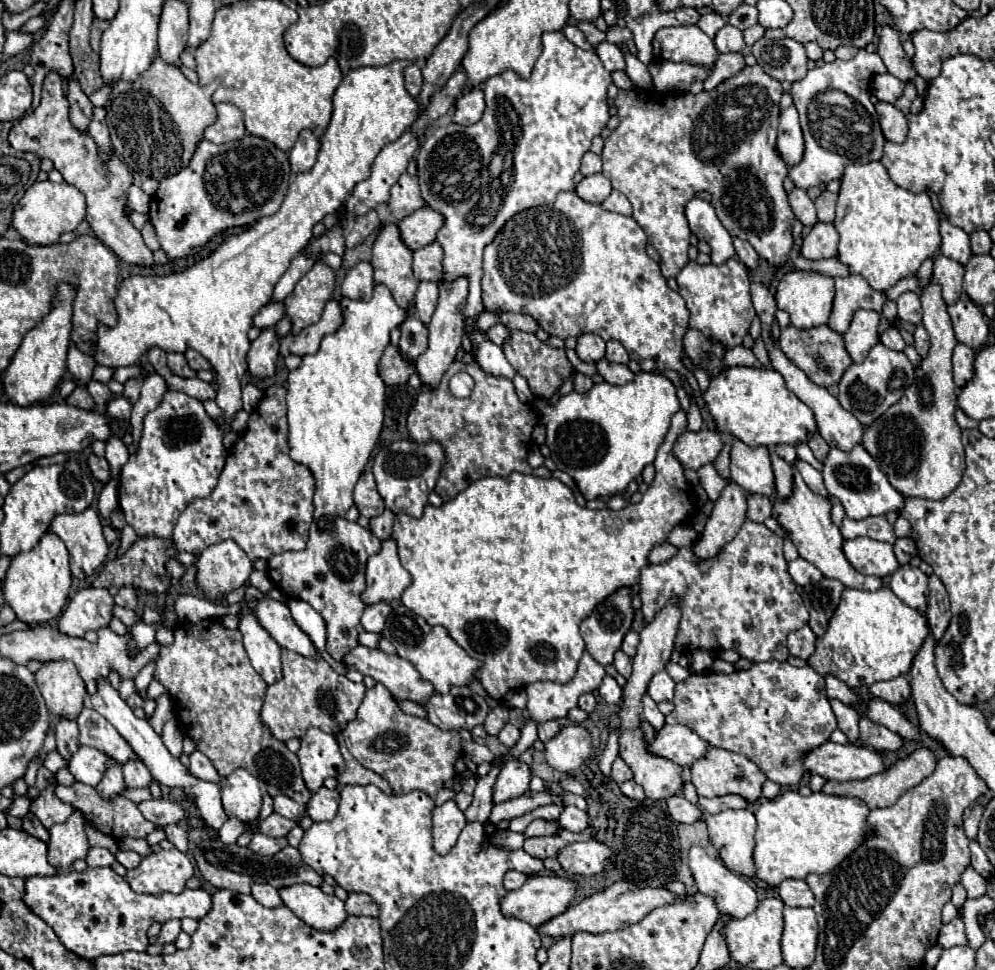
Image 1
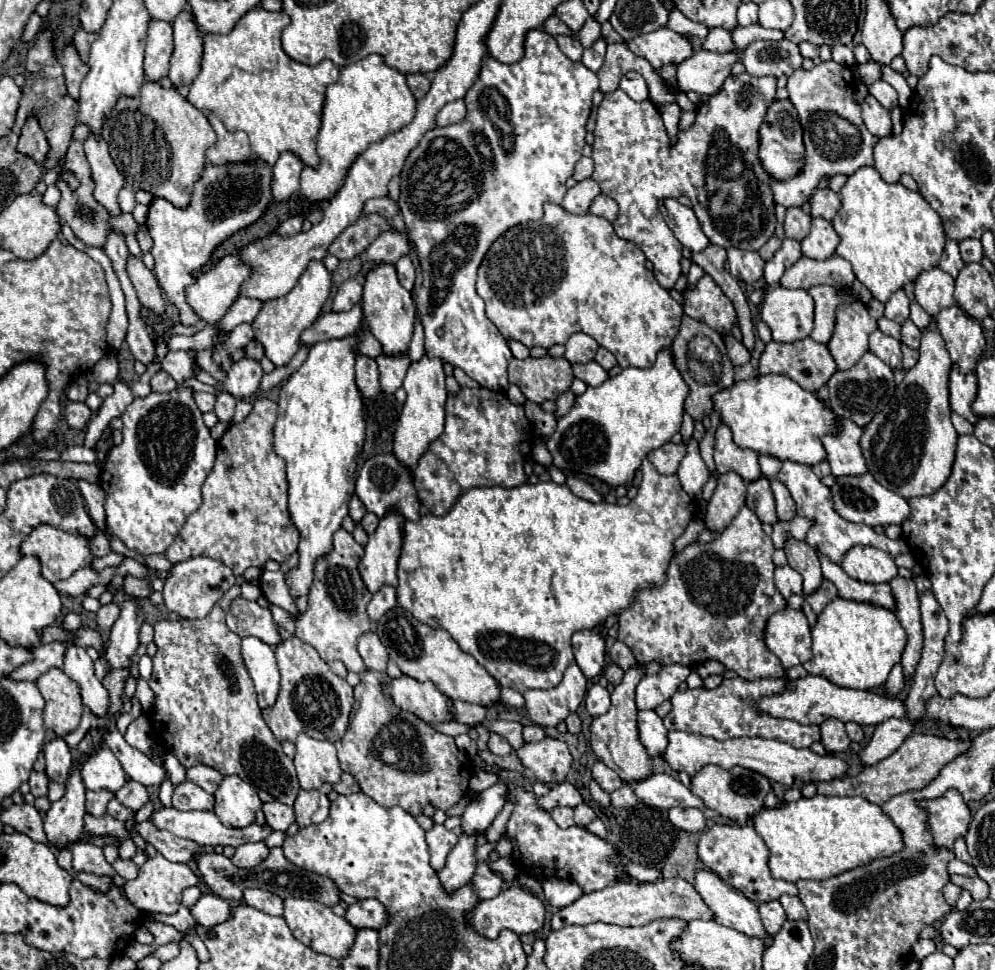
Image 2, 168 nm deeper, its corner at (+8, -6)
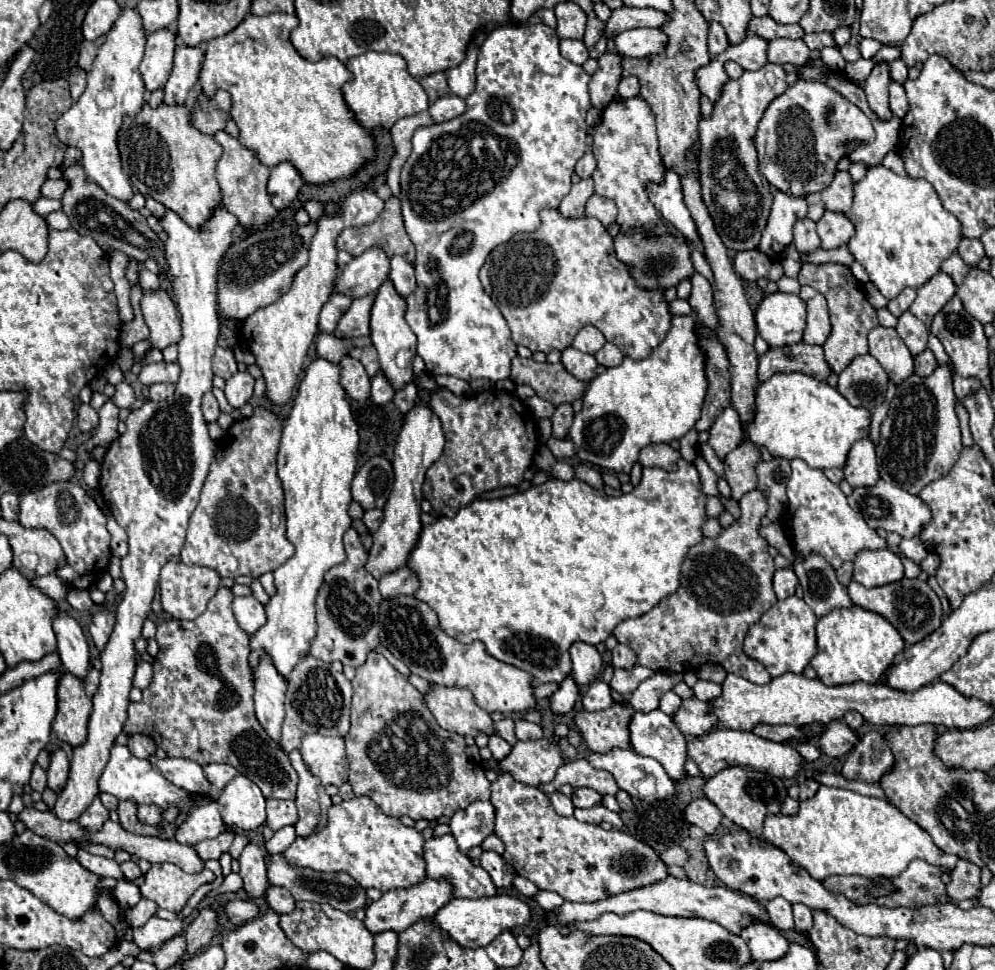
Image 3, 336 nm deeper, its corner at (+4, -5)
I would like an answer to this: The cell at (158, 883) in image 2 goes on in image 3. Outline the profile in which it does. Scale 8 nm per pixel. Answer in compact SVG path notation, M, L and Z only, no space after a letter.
M157 863L151 865L151 869L145 873L141 895L171 913L179 913L195 889L213 879L215 875L209 869L189 875L173 863Z

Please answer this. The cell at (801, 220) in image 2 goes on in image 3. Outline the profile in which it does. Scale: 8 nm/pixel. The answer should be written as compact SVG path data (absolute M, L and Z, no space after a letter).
M801 219L793 229L793 243L799 253L813 253L821 247L819 235L815 231L815 223L811 219Z

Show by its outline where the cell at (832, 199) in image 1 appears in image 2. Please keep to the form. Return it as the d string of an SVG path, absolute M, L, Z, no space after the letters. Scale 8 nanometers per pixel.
M829 188L815 190L815 194L811 196L811 216L813 216L813 218L833 220L833 216L835 216L837 210L839 210L839 206L841 206L839 194L831 192Z

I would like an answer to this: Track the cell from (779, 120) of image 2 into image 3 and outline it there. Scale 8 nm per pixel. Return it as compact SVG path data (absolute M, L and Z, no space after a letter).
M797 79L795 85L791 85L783 95L769 103L757 125L753 143L759 153L759 173L769 181L769 185L787 195L805 197L809 193L821 193L835 177L837 163L845 155L849 155L855 145L871 143L871 139L875 139L873 123L859 107L843 99L843 95L839 95L835 89L827 87L821 81Z

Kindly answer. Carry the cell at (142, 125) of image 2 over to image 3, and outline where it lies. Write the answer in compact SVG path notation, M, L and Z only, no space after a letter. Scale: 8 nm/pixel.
M143 105L143 109L137 113L137 117L125 117L123 127L119 131L119 153L123 171L133 181L133 187L145 195L153 197L155 201L163 203L167 209L177 213L191 229L203 229L207 219L211 219L215 207L221 205L221 189L215 179L215 165L223 153L221 145L201 131L197 131L191 123L191 111L185 105L159 105L157 109L151 109L149 105Z

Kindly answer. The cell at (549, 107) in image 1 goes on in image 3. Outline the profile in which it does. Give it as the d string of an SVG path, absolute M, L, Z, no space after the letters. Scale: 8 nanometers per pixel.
M543 23L531 25L531 27L497 27L493 29L483 45L479 47L479 59L477 59L477 87L475 91L467 97L467 111L451 121L445 123L433 123L429 127L419 127L413 135L413 151L409 159L405 161L401 169L401 205L403 205L403 219L405 219L405 229L407 235L411 237L415 249L417 249L417 259L415 259L415 273L417 273L417 283L419 287L415 293L411 293L405 303L405 321L417 335L417 355L425 361L427 373L431 375L453 375L465 381L473 379L491 379L491 381L501 381L509 377L511 361L517 355L517 345L511 339L511 331L499 313L499 307L491 301L491 297L483 291L481 281L479 281L479 269L485 263L487 255L501 243L507 243L515 233L523 231L535 231L541 223L539 213L543 209L557 209L561 199L571 191L571 175L575 169L575 163L579 157L583 157L587 149L587 123L585 123L585 113L591 107L589 91L587 85L591 81L591 75L583 71L581 65L575 65L567 59L561 57L559 53L559 37L555 31Z

